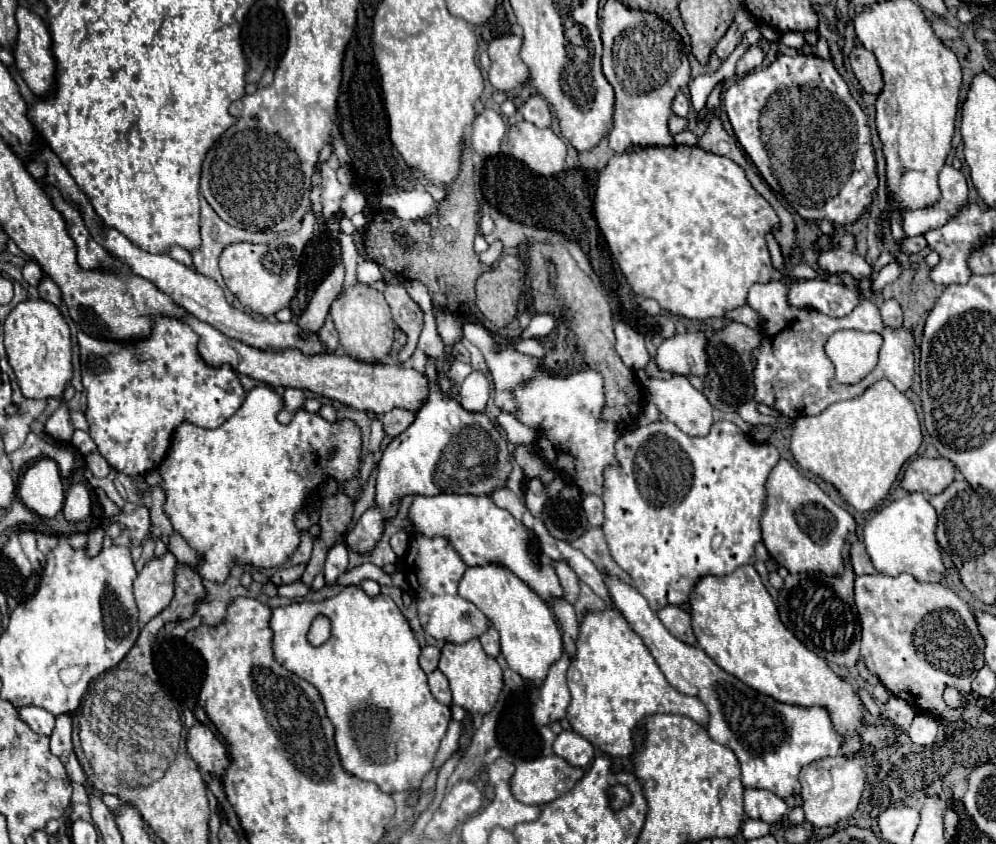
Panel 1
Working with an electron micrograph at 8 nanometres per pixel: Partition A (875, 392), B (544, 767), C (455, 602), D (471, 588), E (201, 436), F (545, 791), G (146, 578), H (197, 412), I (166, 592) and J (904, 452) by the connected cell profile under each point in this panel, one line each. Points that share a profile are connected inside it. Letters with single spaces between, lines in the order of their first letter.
A J
B F
C
D
E
G I
H

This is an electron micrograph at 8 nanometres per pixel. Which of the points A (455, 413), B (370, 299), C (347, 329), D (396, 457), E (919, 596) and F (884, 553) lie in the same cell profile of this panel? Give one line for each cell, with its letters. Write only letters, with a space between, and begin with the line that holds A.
A D
B C
E
F

